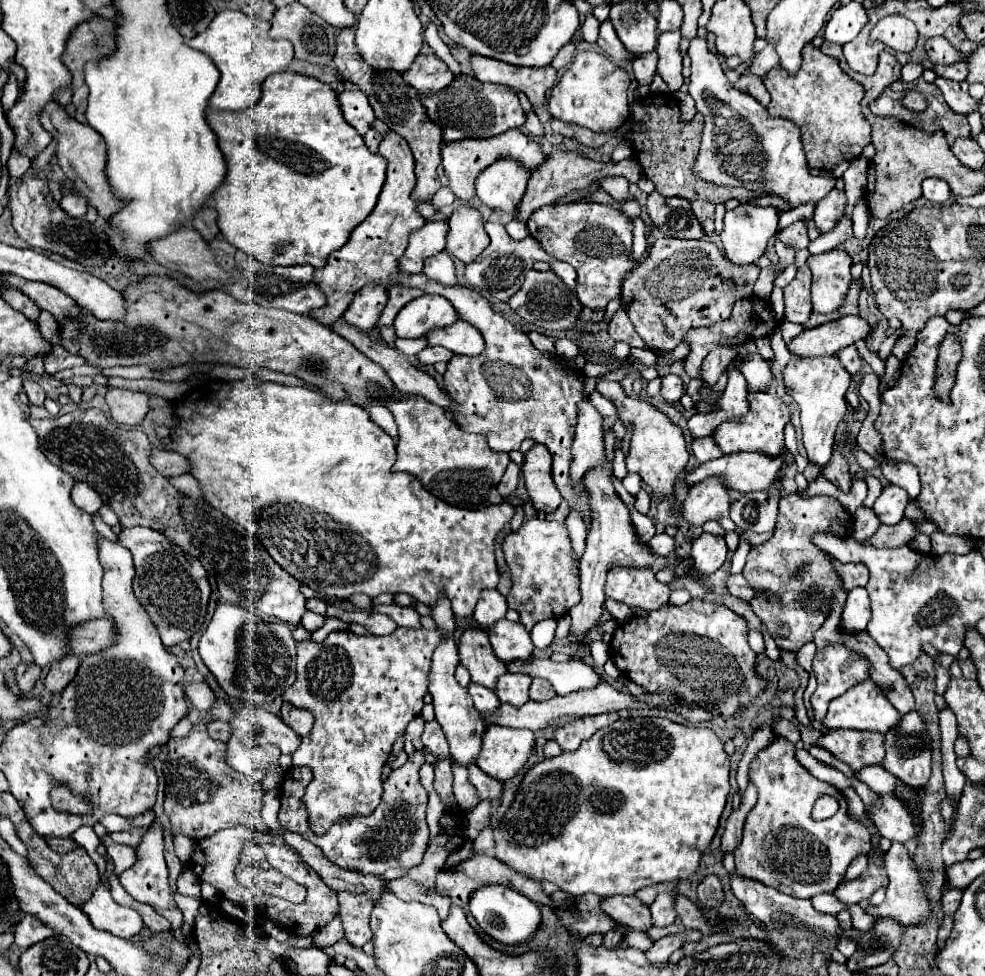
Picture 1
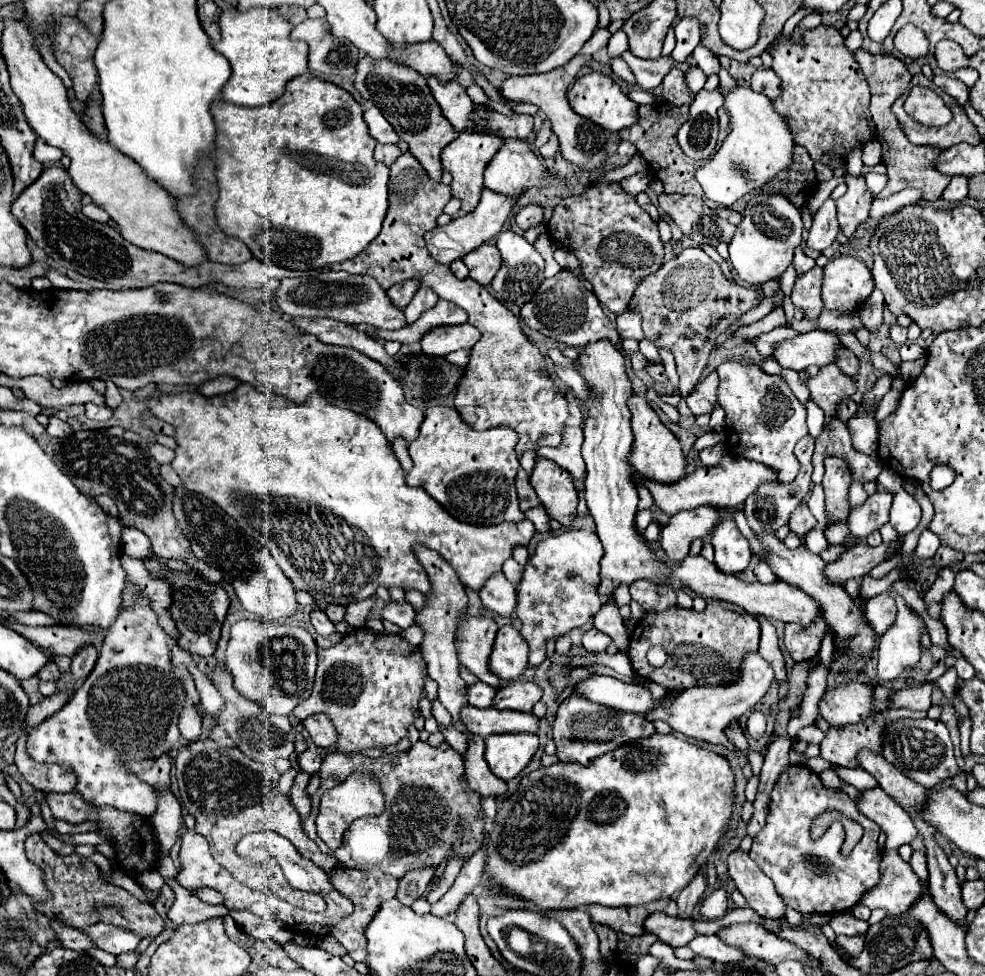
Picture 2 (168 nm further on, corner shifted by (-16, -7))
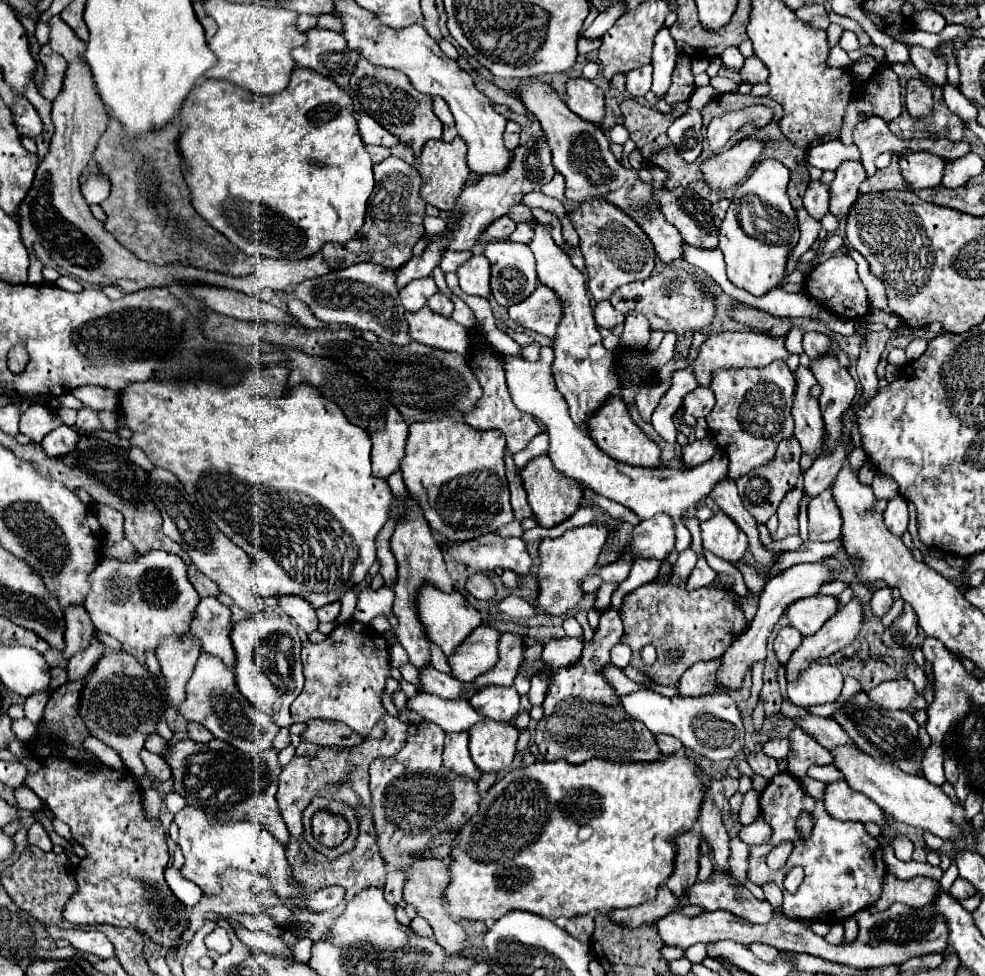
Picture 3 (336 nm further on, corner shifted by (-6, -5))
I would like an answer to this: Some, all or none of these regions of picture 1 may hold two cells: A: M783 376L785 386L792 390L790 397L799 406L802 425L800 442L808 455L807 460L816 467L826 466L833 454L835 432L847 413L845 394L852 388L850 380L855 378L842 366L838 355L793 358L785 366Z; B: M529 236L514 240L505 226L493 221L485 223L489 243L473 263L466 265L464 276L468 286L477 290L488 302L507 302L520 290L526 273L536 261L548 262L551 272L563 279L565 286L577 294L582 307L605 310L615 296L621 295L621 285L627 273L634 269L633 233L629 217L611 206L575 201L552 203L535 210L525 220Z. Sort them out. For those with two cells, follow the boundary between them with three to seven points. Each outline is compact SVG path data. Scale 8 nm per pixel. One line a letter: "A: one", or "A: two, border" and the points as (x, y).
A: one
B: two, border (529, 234), (550, 256), (571, 265), (576, 273), (575, 290)

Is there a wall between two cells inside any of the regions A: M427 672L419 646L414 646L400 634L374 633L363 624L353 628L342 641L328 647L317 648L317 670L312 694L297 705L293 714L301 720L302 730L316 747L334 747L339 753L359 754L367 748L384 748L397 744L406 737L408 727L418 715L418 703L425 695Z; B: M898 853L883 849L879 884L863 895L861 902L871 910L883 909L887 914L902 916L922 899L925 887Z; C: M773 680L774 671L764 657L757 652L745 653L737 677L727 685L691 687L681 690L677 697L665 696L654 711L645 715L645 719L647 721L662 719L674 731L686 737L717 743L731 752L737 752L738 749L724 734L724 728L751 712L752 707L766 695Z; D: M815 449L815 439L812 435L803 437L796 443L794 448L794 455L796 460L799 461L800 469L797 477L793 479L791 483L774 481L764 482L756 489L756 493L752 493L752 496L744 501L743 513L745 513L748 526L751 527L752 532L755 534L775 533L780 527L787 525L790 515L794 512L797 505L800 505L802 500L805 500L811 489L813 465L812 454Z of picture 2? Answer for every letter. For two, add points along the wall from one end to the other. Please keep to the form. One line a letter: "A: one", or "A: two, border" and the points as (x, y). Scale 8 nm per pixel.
A: two, border (301, 720), (314, 713), (325, 714), (332, 721), (337, 733), (334, 746)
B: one
C: one
D: one

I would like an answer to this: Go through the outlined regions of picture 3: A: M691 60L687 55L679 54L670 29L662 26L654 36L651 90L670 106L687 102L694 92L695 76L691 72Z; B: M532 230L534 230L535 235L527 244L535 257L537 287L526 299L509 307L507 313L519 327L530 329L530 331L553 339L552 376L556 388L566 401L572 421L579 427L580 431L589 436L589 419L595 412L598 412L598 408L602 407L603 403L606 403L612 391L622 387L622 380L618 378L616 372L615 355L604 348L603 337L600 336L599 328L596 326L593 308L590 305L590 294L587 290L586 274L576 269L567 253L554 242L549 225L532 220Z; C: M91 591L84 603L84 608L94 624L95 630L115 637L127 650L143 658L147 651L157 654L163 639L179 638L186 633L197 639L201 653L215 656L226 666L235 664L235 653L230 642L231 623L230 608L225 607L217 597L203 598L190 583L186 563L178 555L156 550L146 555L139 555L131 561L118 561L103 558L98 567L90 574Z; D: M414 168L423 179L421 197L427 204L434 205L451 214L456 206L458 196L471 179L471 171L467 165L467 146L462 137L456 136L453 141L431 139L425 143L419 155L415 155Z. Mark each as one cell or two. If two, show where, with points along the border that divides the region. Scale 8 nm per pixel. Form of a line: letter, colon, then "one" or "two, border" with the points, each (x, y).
A: two, border (679, 54), (676, 57), (670, 84), (662, 97)
B: two, border (538, 281), (546, 284), (562, 303), (561, 319), (557, 324), (553, 338)
C: two, border (201, 596), (191, 615), (187, 632)
D: one

